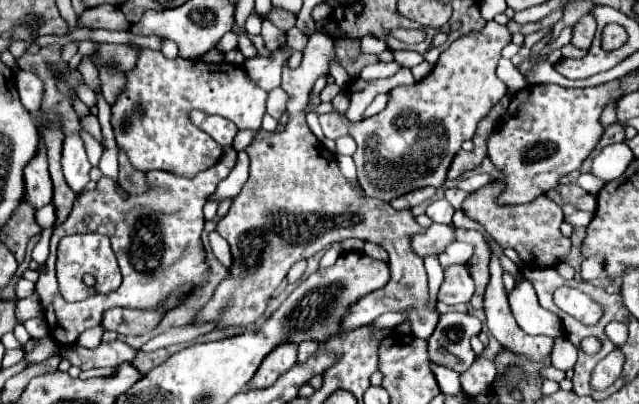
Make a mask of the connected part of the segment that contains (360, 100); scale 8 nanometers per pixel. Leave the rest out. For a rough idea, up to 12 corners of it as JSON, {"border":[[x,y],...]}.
{"border":[[409,69],[387,79],[355,79],[349,85],[349,121],[361,121],[379,93],[413,85]]}

